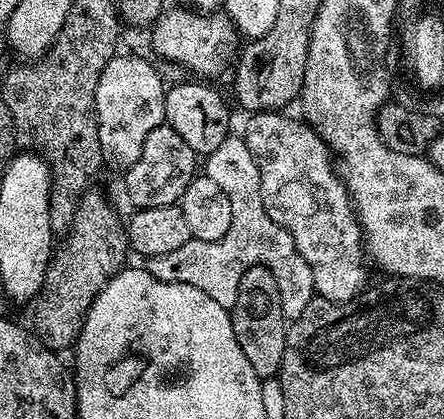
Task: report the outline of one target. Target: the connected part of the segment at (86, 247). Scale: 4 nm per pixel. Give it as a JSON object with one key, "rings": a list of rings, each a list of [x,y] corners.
{"rings":[[[95,190],[88,191],[79,204],[71,231],[62,237],[63,244],[54,249],[45,274],[43,288],[30,309],[33,331],[46,348],[70,349],[83,329],[83,320],[97,294],[124,267],[123,259],[129,256],[129,245],[124,225],[119,224],[113,209]]]}

